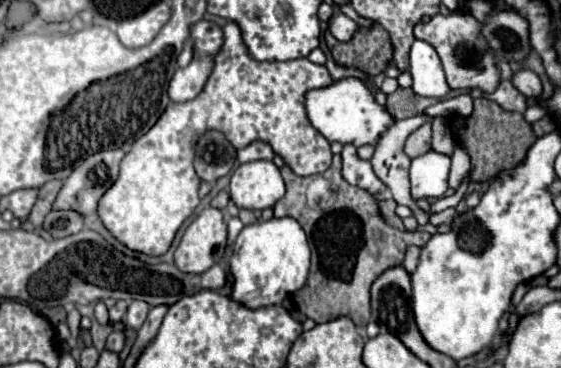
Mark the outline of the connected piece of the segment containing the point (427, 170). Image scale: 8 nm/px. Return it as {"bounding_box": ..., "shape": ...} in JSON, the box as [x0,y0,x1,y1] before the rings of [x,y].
{"bounding_box":[409,151,449,193],"shape":[[[429,151],[425,155],[435,155],[437,159],[411,159],[411,169],[409,169],[409,181],[411,181],[411,193],[413,187],[437,187],[437,185],[447,185],[447,173],[449,173],[449,157]]]}

